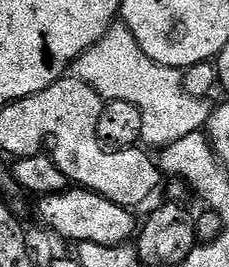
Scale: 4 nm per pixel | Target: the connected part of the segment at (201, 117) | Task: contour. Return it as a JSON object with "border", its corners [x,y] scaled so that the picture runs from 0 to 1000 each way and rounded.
{"border":[[[528,82],[485,90],[480,109],[454,127],[454,142],[437,142],[437,157],[419,157],[419,172],[402,172],[384,187],[367,187],[367,202],[349,202],[314,270],[336,300],[402,322],[402,337],[419,337],[419,352],[445,363],[450,378],[576,382],[576,397],[594,397],[629,442],[620,524],[655,536],[659,558],[716,558],[751,532],[786,532],[786,517],[821,517],[821,502],[882,494],[904,476],[904,378],[838,367],[838,352],[821,352],[821,337],[803,337],[795,270],[782,258],[694,247],[681,232],[664,232],[664,217],[646,217],[646,202],[629,202],[629,187],[611,187],[611,157],[594,157],[576,112],[559,112]]]}

